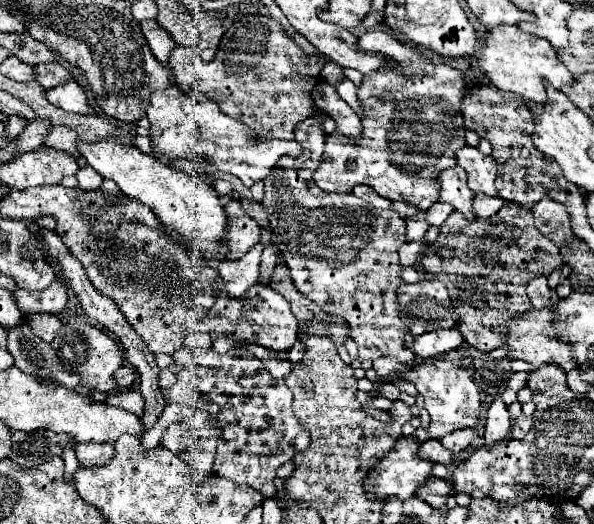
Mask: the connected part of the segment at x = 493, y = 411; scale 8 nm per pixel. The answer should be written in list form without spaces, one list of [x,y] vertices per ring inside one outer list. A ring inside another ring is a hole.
[[[494,399],[492,405],[488,407],[488,415],[486,415],[486,431],[484,431],[484,441],[486,445],[494,445],[502,439],[508,437],[510,433],[510,413],[508,407],[504,405],[502,399]]]

